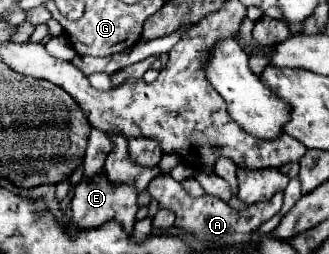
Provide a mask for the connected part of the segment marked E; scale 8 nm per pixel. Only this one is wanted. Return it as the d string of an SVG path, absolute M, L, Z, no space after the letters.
M98 172L98 176L82 178L74 186L74 198L72 198L72 224L76 228L96 228L104 224L104 220L118 220L126 228L126 232L132 232L132 226L136 222L138 212L138 190L132 184L114 184L108 180L106 172Z

